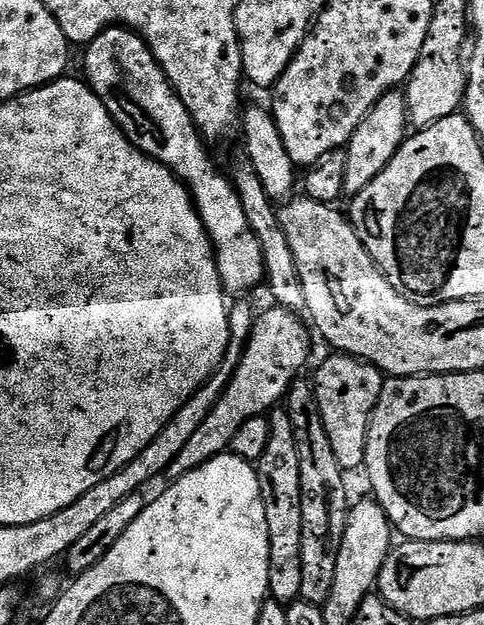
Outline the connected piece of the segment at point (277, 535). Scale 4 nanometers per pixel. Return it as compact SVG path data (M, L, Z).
M275 410L269 416L269 447L257 461L259 485L265 502L265 522L269 522L270 599L290 606L301 594L301 454L297 454L297 434L286 410Z

